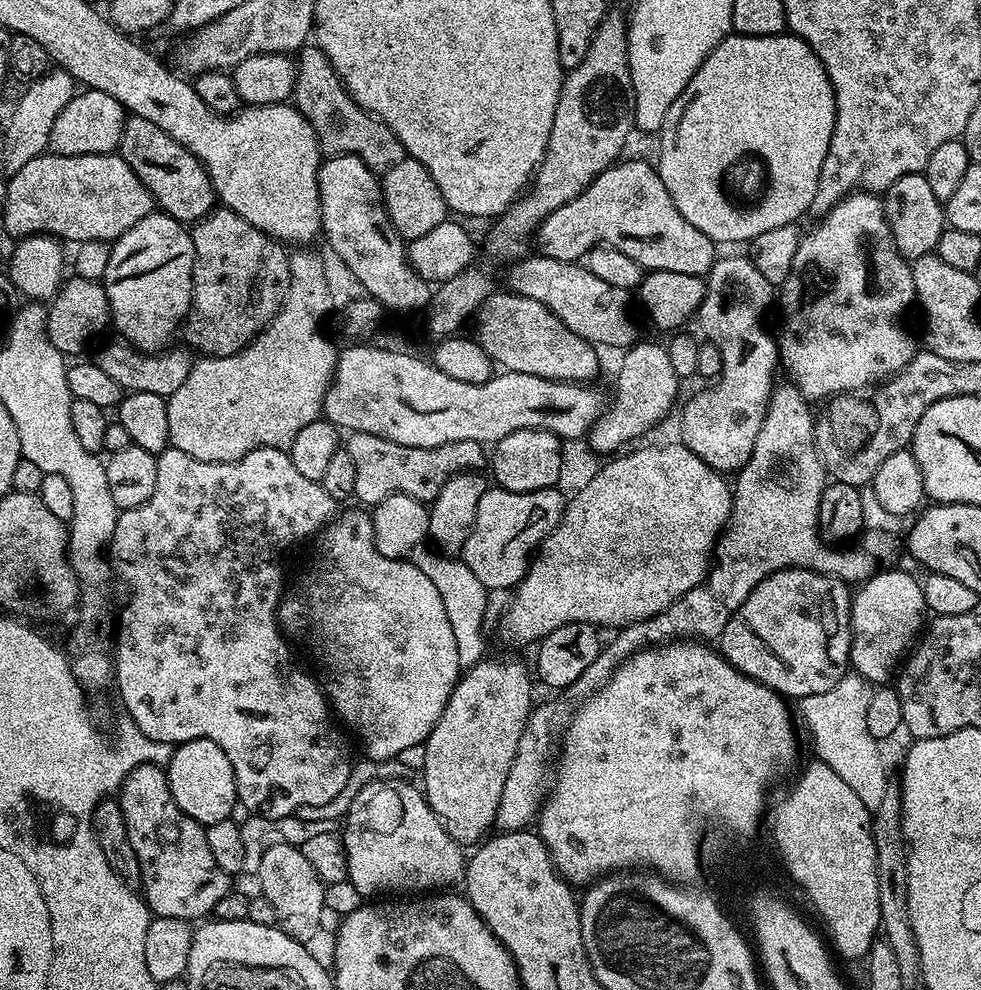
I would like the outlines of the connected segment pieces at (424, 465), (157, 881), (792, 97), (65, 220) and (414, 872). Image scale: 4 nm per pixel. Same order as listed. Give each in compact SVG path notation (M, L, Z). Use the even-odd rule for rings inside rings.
M354 432L347 437L346 447L350 458L354 458L355 499L368 504L364 506L378 505L394 494L406 494L415 500L430 502L436 497L438 490L442 490L442 486L446 486L446 482L451 476L457 476L460 472L480 472L483 464L484 467L486 464L485 445L478 442L446 442L442 446L423 448L422 446L402 446L398 442L390 442L386 438L378 438L374 434Z
M139 764L120 785L118 801L127 837L141 867L142 897L151 915L196 922L211 914L230 891L230 876L210 854L205 825L190 818L174 802L167 771L159 764Z
M729 34L698 66L698 74L690 78L686 90L674 98L674 106L666 110L666 118L658 133L660 139L660 164L658 174L670 190L670 198L674 198L674 206L678 206L678 214L690 222L690 226L698 226L702 234L716 241L717 245L740 244L751 242L758 234L766 234L766 230L775 230L778 226L797 223L803 212L807 213L814 202L814 190L818 190L818 174L822 174L822 162L826 158L826 150L830 146L830 138L834 134L834 118L836 117L836 95L830 86L830 78L826 74L824 64L810 50L810 46L802 38L791 34L778 36L741 36Z
M43 154L31 158L22 170L18 170L8 180L8 193L2 202L4 208L4 228L15 238L25 236L55 236L61 241L72 240L76 244L91 240L118 239L134 222L142 222L154 211L154 201L150 190L130 170L130 166L119 154L82 154L81 156L57 156Z
M390 779L388 781L374 781L366 784L356 794L350 811L346 816L346 823L342 832L344 852L347 860L347 879L360 892L362 896L378 894L380 892L400 892L396 894L416 894L453 887L452 884L460 883L467 875L467 859L463 847L456 840L450 838L444 824L434 814L423 791L411 781ZM392 797L400 806L400 824L394 830L374 830L378 810L391 802Z

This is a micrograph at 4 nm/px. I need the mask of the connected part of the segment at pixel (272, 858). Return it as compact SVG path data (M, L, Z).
M281 840L271 841L262 854L255 879L260 884L260 894L266 897L270 906L274 908L277 927L300 943L310 943L320 928L322 914L325 915L326 912L324 906L326 886L300 848Z

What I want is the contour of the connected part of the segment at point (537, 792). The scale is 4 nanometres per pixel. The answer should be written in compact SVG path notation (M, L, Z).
M540 704L533 707L528 724L524 727L510 774L506 774L506 786L502 786L502 802L498 802L498 814L495 827L501 833L519 832L527 829L528 824L540 815L540 806L546 795L544 767L548 764L548 747L552 744L552 735L559 733L570 719L570 708L564 704Z

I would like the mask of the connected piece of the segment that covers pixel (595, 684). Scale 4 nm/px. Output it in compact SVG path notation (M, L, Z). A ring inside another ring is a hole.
M785 382L784 385L777 387L773 391L772 398L768 402L768 413L764 415L764 421L762 422L762 430L758 430L758 442L754 446L754 454L750 454L748 464L745 468L740 469L734 476L734 495L732 497L732 513L728 516L728 523L724 525L723 533L714 549L714 563L711 565L710 571L704 581L699 584L694 590L690 590L682 598L678 598L672 603L669 608L662 610L657 616L652 616L648 620L642 622L634 622L628 624L626 627L619 629L615 633L616 636L612 641L605 643L601 647L598 658L594 658L594 662L590 662L590 666L586 666L586 670L582 674L582 678L578 678L573 682L570 692L577 698L583 698L585 696L591 696L596 692L603 684L608 681L608 677L616 671L616 667L620 665L623 660L628 660L634 653L639 652L642 648L649 646L655 646L665 642L671 642L673 640L679 640L681 638L695 638L700 642L712 642L715 641L721 634L722 630L726 626L726 622L730 622L730 618L738 610L738 606L742 606L746 602L746 598L750 598L750 594L756 587L764 581L767 576L772 572L781 572L783 568L806 568L814 572L821 572L827 576L833 576L835 580L842 580L849 586L859 585L861 582L868 581L873 576L873 573L877 571L877 561L872 556L864 552L860 546L833 546L831 544L825 544L820 539L820 534L816 526L816 501L818 499L818 483L816 484L816 468L821 467L820 455L816 453L816 434L814 431L814 416L808 413L808 407L810 407L809 401L806 397L796 389L795 384L791 382Z

